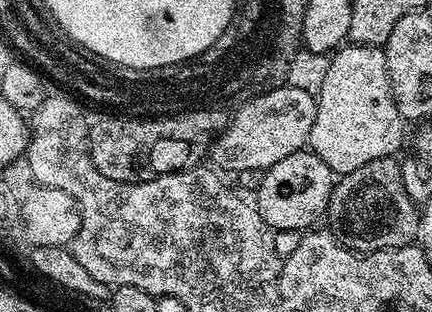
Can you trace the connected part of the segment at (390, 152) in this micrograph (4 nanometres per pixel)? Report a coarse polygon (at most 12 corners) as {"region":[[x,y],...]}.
{"region":[[345,44],[307,146],[340,176],[394,157],[406,123],[385,51]]}

